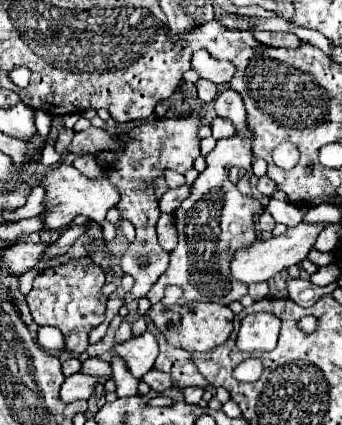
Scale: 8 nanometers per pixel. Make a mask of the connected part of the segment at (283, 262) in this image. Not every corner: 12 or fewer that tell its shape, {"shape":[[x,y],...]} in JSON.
{"shape":[[297,224],[231,258],[247,286],[307,258],[325,224]]}

